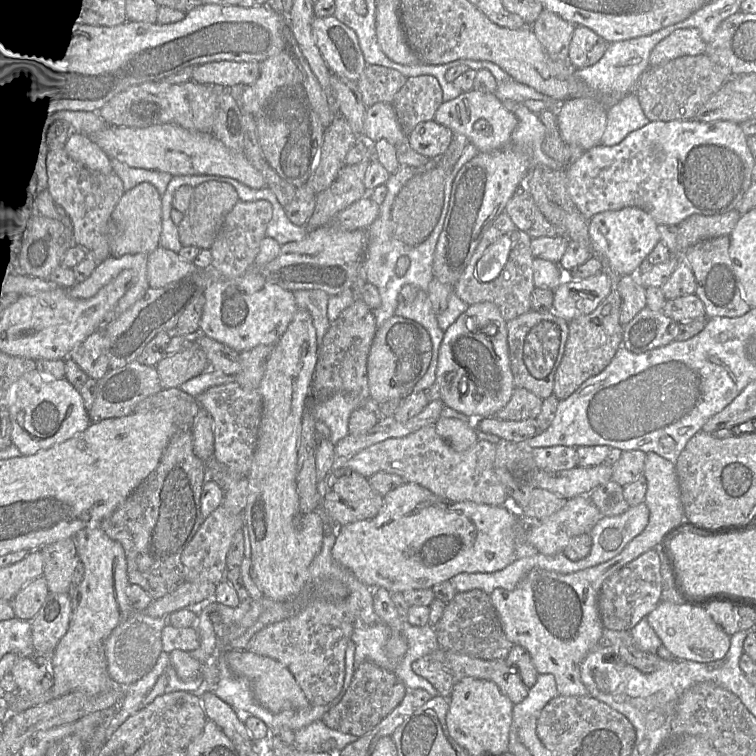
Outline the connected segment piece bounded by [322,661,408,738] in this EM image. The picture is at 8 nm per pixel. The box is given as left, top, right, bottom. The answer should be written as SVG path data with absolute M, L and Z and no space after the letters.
M372 662L361 663L354 671L352 681L343 698L323 715L322 721L331 729L356 737L371 732L403 700L408 690L394 672Z

